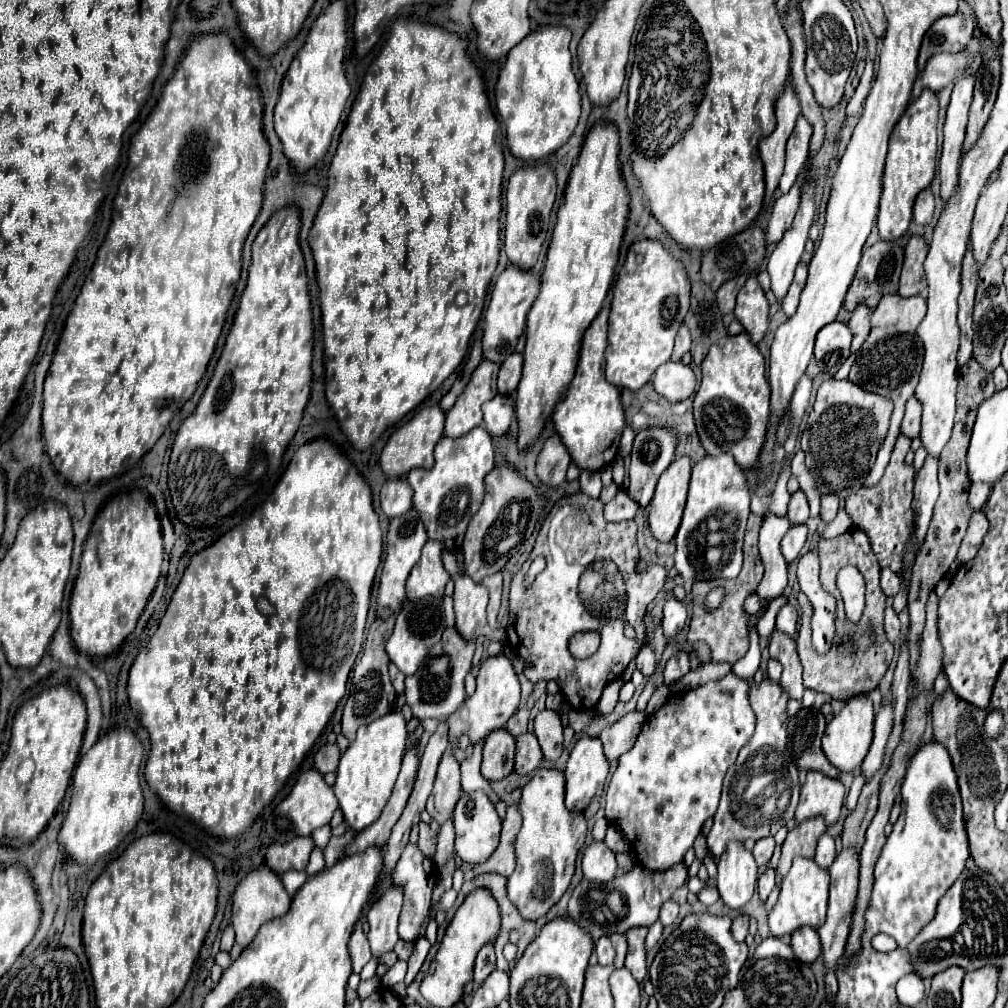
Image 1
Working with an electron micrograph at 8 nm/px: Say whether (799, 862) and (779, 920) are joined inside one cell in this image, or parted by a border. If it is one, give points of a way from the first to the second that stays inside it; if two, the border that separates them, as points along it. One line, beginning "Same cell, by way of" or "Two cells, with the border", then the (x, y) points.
Same cell, by way of (792, 898)

